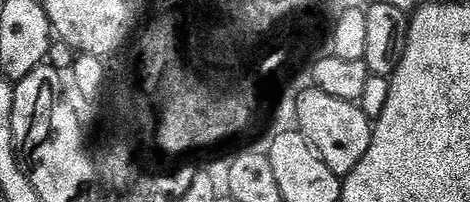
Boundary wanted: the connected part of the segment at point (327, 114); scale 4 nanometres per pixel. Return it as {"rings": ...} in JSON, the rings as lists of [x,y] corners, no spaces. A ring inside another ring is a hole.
{"rings":[[[306,88],[300,93],[294,122],[308,143],[316,149],[326,168],[335,174],[346,176],[354,172],[362,156],[366,156],[366,148],[370,148],[373,119],[368,118],[357,103],[326,96],[326,92],[321,90]]]}

